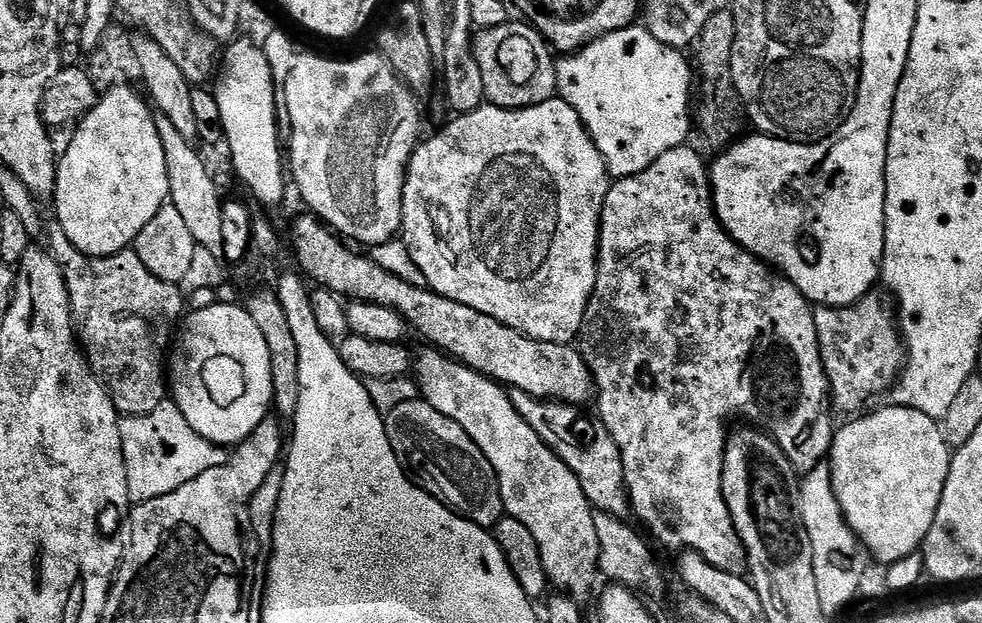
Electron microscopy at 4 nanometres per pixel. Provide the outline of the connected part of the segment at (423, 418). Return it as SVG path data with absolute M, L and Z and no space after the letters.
M422 398L402 402L402 406L394 406L384 416L384 425L386 426L386 438L390 438L390 446L394 446L394 454L398 462L404 467L405 472L412 478L412 483L423 492L429 492L435 500L442 501L447 508L464 516L467 520L473 520L478 526L491 529L498 523L500 517L505 515L502 494L498 486L498 478L494 474L494 466L474 446L474 438L462 430L458 422L446 418L446 414L438 414L434 406L430 406Z

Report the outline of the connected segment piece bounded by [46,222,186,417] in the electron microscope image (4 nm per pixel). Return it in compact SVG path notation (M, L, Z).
M49 224L46 247L64 275L72 322L78 343L88 357L88 365L112 393L112 401L121 417L150 414L150 410L155 410L166 398L166 357L170 352L174 329L181 323L186 312L183 300L185 297L181 289L175 284L167 284L154 278L154 274L150 274L150 270L142 266L142 258L138 258L134 250L125 250L113 256L87 256L73 246L59 224Z

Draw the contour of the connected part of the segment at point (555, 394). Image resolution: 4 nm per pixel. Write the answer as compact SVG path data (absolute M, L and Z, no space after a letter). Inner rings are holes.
M311 214L303 215L292 228L292 248L300 263L299 271L309 281L317 280L315 283L319 287L329 288L349 301L365 300L394 310L411 331L413 328L421 332L431 347L483 376L492 377L501 386L517 388L539 400L559 400L561 404L584 406L587 400L589 403L593 399L592 371L572 344L544 344L541 340L531 340L518 330L510 330L510 326L490 318L490 314L478 314L478 310L470 310L470 306L462 306L462 302L440 296L427 286L419 288L410 282L402 282L402 278L390 274L390 270L382 270L371 255L359 256L351 252L347 248L349 245L323 220Z

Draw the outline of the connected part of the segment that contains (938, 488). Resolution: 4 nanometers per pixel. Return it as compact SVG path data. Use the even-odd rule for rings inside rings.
M887 407L869 416L857 415L841 428L839 425L832 438L830 453L832 488L836 491L846 522L860 539L867 555L881 560L884 566L906 558L923 545L940 505L953 457L944 438L944 429L937 421L913 408Z

